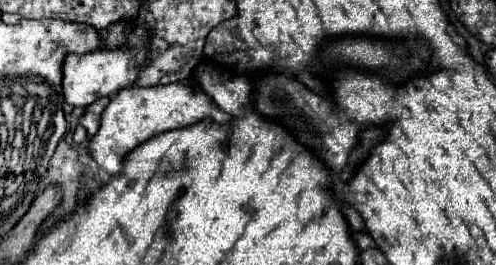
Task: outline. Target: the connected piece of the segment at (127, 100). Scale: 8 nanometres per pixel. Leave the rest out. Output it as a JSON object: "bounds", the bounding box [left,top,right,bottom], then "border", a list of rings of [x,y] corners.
{"bounds":[88,83,232,177],"border":[[[168,83],[162,87],[128,87],[128,89],[118,91],[118,95],[104,109],[100,129],[90,139],[88,147],[90,147],[90,153],[96,159],[96,163],[104,171],[108,171],[110,175],[116,177],[122,173],[128,153],[134,151],[138,145],[146,143],[154,135],[160,135],[168,129],[180,129],[180,127],[194,125],[204,119],[212,119],[212,121],[224,125],[224,123],[228,123],[228,119],[232,119],[232,115],[220,111],[206,93],[196,91],[186,83]]]}

